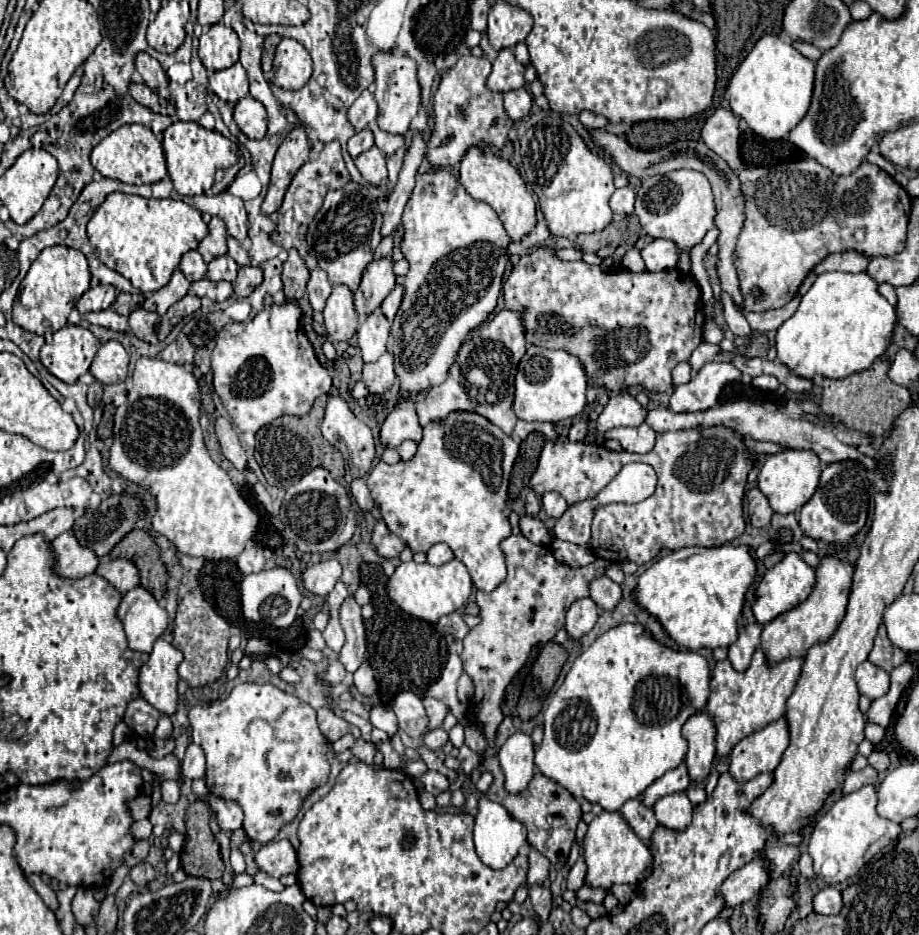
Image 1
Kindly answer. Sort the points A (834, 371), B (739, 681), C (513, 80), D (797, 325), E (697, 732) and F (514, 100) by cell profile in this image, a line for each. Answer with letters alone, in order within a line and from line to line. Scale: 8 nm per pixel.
A D
B
C
E
F

